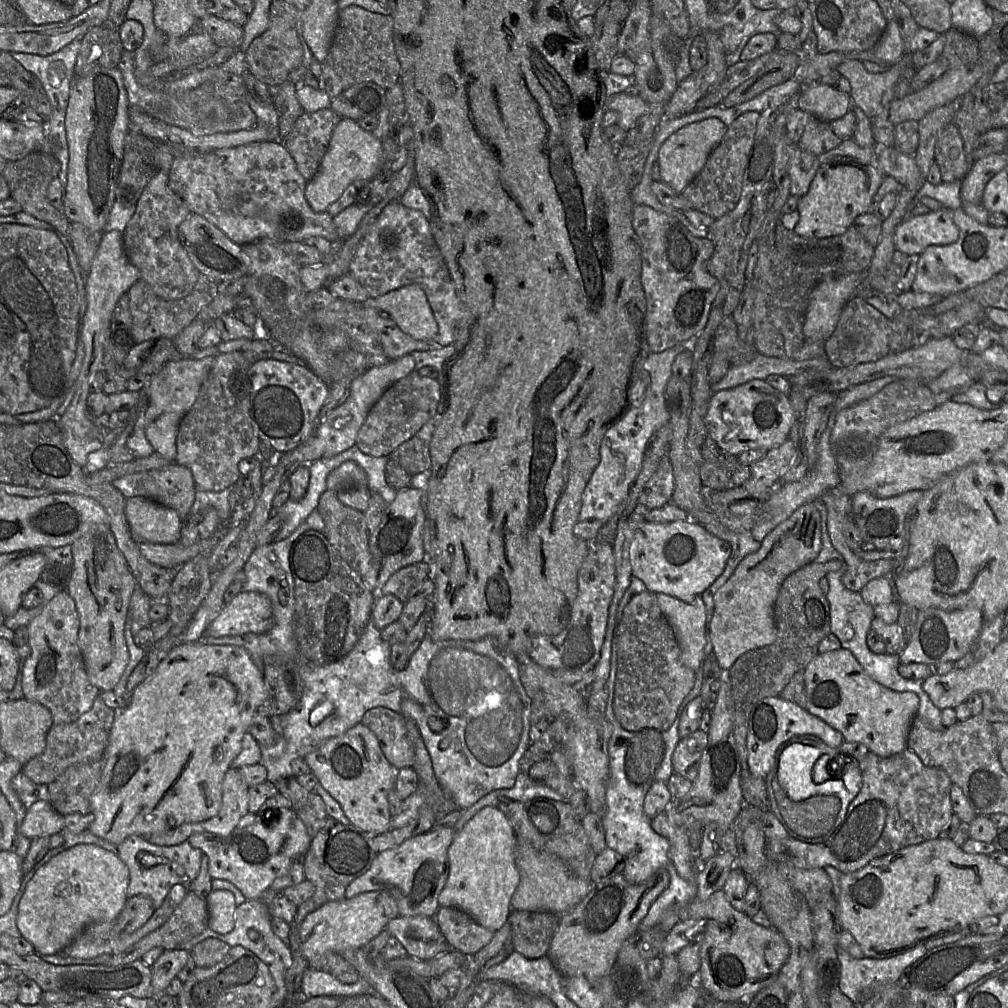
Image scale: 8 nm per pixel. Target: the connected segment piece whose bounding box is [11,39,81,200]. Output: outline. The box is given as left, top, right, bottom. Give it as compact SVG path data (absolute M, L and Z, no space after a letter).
M75 39L58 52L48 56L40 56L22 52L11 52L12 57L16 61L18 61L26 70L34 73L41 80L46 94L49 98L52 108L52 114L49 120L45 123L45 137L54 140L53 154L61 163L61 171L58 177L63 186L63 200L65 186L67 184L67 173L69 163L69 148L65 125L66 111L69 103L71 80L74 76L75 62L80 52L80 48L80 40Z

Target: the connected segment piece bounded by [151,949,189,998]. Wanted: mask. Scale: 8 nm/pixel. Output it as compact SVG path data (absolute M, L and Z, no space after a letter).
M185 949L163 951L151 967L154 997L158 998L165 991L170 981L185 966L188 957L189 952Z

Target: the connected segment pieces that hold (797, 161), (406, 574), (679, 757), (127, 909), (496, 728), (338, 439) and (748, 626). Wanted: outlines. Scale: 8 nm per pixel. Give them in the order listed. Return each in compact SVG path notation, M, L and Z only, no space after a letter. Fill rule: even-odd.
M794 144L789 163L790 194L805 195L820 166L817 156Z
M424 560L405 566L395 573L382 586L379 594L392 594L402 603L406 603L416 595L425 578L430 572L430 562Z
M700 729L681 738L672 756L674 773L693 782L697 777L700 758L707 741L708 734Z
M140 894L128 898L121 913L115 920L114 933L132 933L142 927L154 913L151 898Z
M370 619L367 623L366 629L362 634L360 640L355 645L355 647L341 660L327 664L327 665L316 665L314 663L301 664L299 666L299 673L303 681L303 691L300 701L294 709L284 715L273 716L269 718L272 727L276 733L276 741L272 746L265 747L260 746L261 749L261 759L259 764L264 766L267 770L267 781L275 783L281 778L293 776L291 762L296 758L304 758L305 755L313 751L317 746L319 746L324 741L340 736L344 734L347 730L354 727L356 724L360 723L364 714L375 707L385 707L395 712L401 711L401 702L405 698L410 698L417 703L419 703L425 713L429 717L436 717L440 719L443 723L443 730L437 732L443 734L444 737L440 742L440 748L438 754L438 760L434 758L432 762L432 767L434 774L441 786L444 789L444 793L449 791L453 796L453 801L457 805L458 809L467 809L476 803L479 799L489 794L490 792L497 789L512 788L516 782L516 777L521 772L520 760L524 752L528 749L531 744L529 738L530 729L530 715L532 713L532 700L527 695L524 686L520 680L518 662L516 657L511 653L507 652L506 649L498 649L495 646L495 640L491 638L484 638L477 641L470 640L444 640L444 641L434 641L429 634L427 634L421 641L417 650L411 656L408 665L404 670L397 671L390 665L390 654L391 645L385 642L381 638L381 631L374 625L373 620ZM317 706L325 706L324 712L315 718L314 723L310 721L310 714L312 710Z
M406 354L396 360L390 360L387 364L372 367L363 374L353 379L348 399L340 406L331 410L321 422L318 423L314 432L322 443L322 458L333 457L356 444L356 437L359 429L366 420L366 417L382 396L382 394L392 384L410 374L415 367L415 360L411 354Z
M809 502L770 532L757 552L740 562L714 596L715 610L710 635L721 669L730 670L744 653L776 641L774 605L782 583L798 569L814 562L821 548L821 512L813 502Z

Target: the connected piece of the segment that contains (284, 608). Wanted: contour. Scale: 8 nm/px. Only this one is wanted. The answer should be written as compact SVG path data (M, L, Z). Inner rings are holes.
M317 509L312 511L286 538L254 548L243 568L246 580L241 587L241 592L259 592L265 594L271 601L274 625L266 634L259 636L259 644L263 656L272 654L294 655L298 664L299 653L293 629L293 616L295 612L294 578L289 557L293 542L307 529L313 529L325 535L326 526Z

